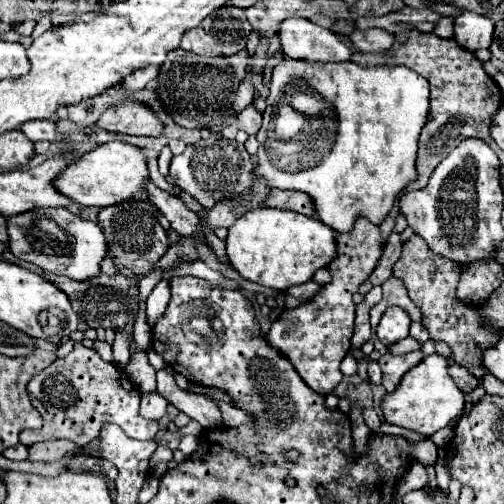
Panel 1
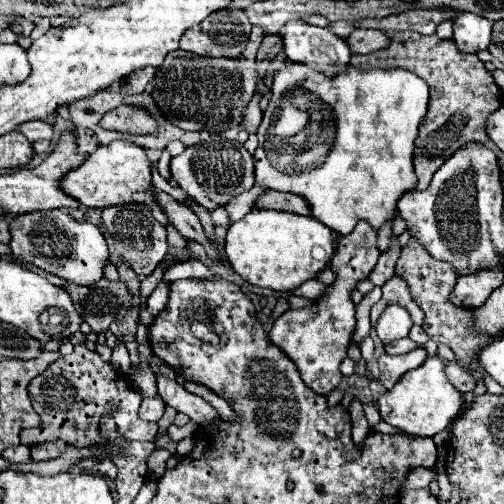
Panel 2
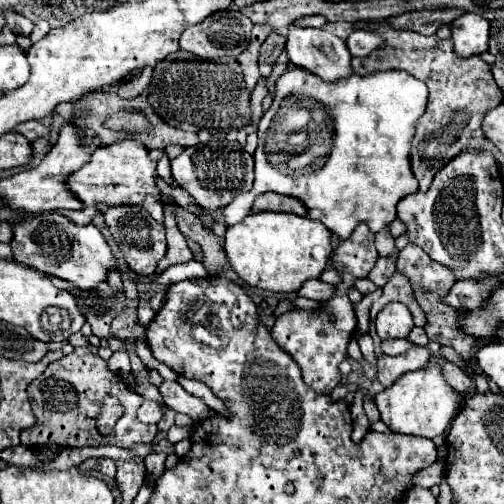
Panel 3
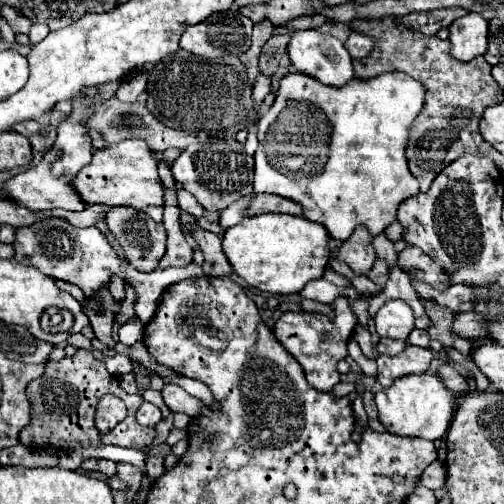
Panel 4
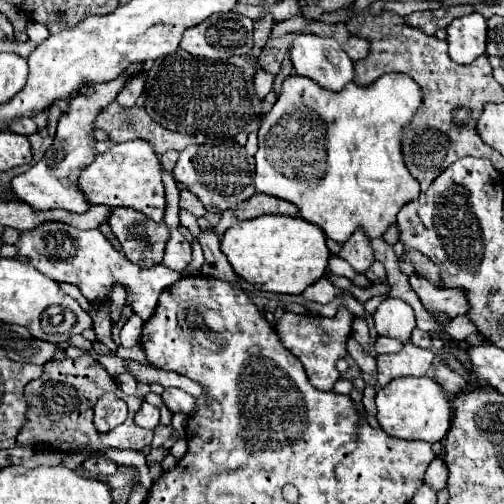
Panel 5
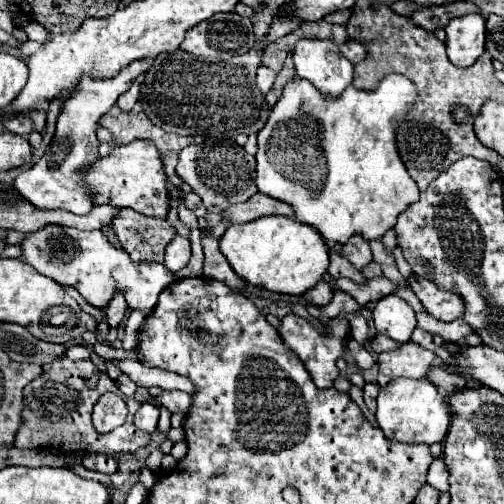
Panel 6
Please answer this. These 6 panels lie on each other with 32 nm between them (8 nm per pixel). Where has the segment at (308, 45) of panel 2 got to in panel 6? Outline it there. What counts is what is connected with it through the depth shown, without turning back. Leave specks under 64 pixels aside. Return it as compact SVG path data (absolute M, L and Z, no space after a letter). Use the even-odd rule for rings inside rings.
M298 40L292 56L296 74L328 98L340 96L352 84L352 64L330 40Z

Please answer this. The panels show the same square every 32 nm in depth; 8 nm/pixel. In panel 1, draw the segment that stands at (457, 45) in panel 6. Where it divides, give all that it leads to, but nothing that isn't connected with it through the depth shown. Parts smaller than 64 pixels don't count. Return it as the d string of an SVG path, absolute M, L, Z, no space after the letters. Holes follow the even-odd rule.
M462 12L454 18L454 40L460 48L476 52L480 48L490 48L494 22L472 12Z

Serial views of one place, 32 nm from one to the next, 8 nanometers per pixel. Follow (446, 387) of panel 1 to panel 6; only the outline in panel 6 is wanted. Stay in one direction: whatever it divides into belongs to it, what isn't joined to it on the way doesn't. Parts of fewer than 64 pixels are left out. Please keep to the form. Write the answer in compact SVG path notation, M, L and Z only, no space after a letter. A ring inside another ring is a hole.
M396 378L384 388L380 388L376 422L382 428L384 436L392 442L430 446L444 440L450 426L450 408L446 398L438 394L438 388L428 378Z

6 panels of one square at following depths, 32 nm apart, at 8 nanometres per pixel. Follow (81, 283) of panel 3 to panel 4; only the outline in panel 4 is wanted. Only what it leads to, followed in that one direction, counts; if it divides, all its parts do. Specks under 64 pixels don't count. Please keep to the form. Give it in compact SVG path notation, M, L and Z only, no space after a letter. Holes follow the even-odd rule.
M44 218L28 228L18 228L16 242L12 244L16 250L16 260L28 266L38 268L42 274L54 278L54 280L64 280L70 284L76 284L84 296L96 296L102 286L108 286L114 276L124 280L136 290L136 316L142 320L142 324L148 324L150 318L156 312L156 302L160 294L170 286L176 284L184 278L194 278L194 276L204 276L202 268L196 264L188 264L184 268L154 268L152 272L138 272L126 260L116 256L114 248L108 244L104 234L94 226L94 228L74 228L66 220L60 218Z

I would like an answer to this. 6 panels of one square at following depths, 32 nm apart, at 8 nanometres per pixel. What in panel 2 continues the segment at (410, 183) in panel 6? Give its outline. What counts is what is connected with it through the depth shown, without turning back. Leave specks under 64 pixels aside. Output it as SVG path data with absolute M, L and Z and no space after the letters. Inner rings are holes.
M286 62L284 64L284 70L280 70L278 74L276 74L276 78L274 78L274 86L272 86L272 100L270 100L270 106L268 106L268 110L264 112L264 118L262 118L262 124L260 124L260 128L258 128L258 148L256 148L256 152L254 152L254 160L255 163L255 182L251 190L248 190L238 196L235 196L227 205L226 210L228 212L228 216L230 217L232 223L241 220L246 214L248 214L252 210L252 206L254 205L257 197L263 191L267 190L278 190L278 192L292 192L292 194L298 194L298 196L302 196L302 198L306 198L306 202L308 202L308 206L310 206L310 210L312 210L312 218L316 218L316 220L320 220L322 224L326 224L330 230L334 230L334 232L338 232L340 236L346 236L346 234L350 234L352 230L354 230L354 226L356 226L356 222L358 220L366 220L374 230L378 230L384 222L388 222L388 220L392 220L394 216L396 216L396 202L400 200L400 196L404 194L404 192L410 192L410 190L414 190L414 186L416 186L416 174L414 174L414 168L412 168L412 158L414 158L414 140L416 140L416 134L418 134L418 126L420 126L420 122L422 122L422 118L424 118L424 114L426 114L426 108L428 108L428 84L422 80L422 78L418 78L416 74L412 74L412 72L406 72L406 70L402 70L402 68L394 68L394 70L368 70L368 72L360 72L358 68L354 68L354 66L348 66L348 72L342 72L342 74L338 74L336 78L326 78L326 76L322 76L320 72L316 72L316 70L312 70L312 68L308 68L308 66L304 66L304 64L296 64L296 62ZM296 88L302 88L304 92L310 92L310 94L314 94L316 98L320 98L322 102L326 102L330 108L332 108L332 112L334 112L334 124L336 124L336 132L334 134L322 134L322 132L312 132L310 130L310 122L308 122L308 128L306 128L306 122L304 124L298 124L298 132L294 130L294 132L288 132L288 136L284 136L284 134L280 134L280 132L276 132L276 122L280 120L280 118L288 118L286 114L282 114L282 108L284 108L284 104L280 106L280 100L288 94L288 92L292 92L292 90L296 90ZM278 106L280 106L280 110L278 110ZM278 110L278 112L276 112ZM274 112L276 112L276 116L274 116ZM272 118L274 118L274 122L272 122ZM270 122L272 122L272 126L270 126ZM270 126L270 128L268 128ZM308 130L308 132L306 132ZM274 136L278 136L278 138L282 138L282 140L288 140L288 148L284 148L286 152L292 152L292 150L302 150L302 152L308 152L308 156L310 156L310 160L276 160L276 140L274 140ZM336 136L336 138L334 138ZM334 140L334 144L332 144L332 148L326 148L326 144L324 142L332 142Z

